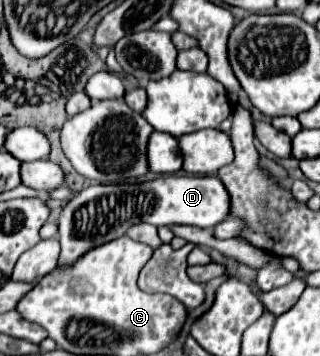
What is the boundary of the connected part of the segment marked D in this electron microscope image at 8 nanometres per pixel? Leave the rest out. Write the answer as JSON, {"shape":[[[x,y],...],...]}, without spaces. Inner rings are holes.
{"shape":[[[164,175],[154,181],[144,183],[124,183],[124,185],[92,185],[80,191],[78,197],[66,203],[58,221],[58,239],[62,245],[58,263],[72,263],[76,255],[96,247],[98,243],[108,243],[110,239],[122,237],[126,229],[138,221],[152,225],[196,225],[196,227],[216,227],[226,217],[230,217],[230,195],[218,177],[200,175]]]}

